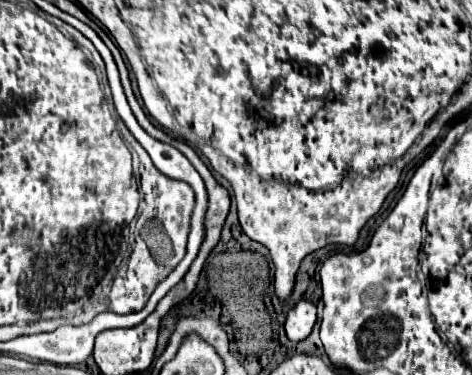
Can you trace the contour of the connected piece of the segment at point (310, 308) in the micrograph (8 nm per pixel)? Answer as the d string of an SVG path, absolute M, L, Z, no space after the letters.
M301 300L293 310L289 310L287 314L287 322L285 322L285 332L287 338L291 342L301 342L305 340L317 320L317 308L315 304L311 304L309 300Z

